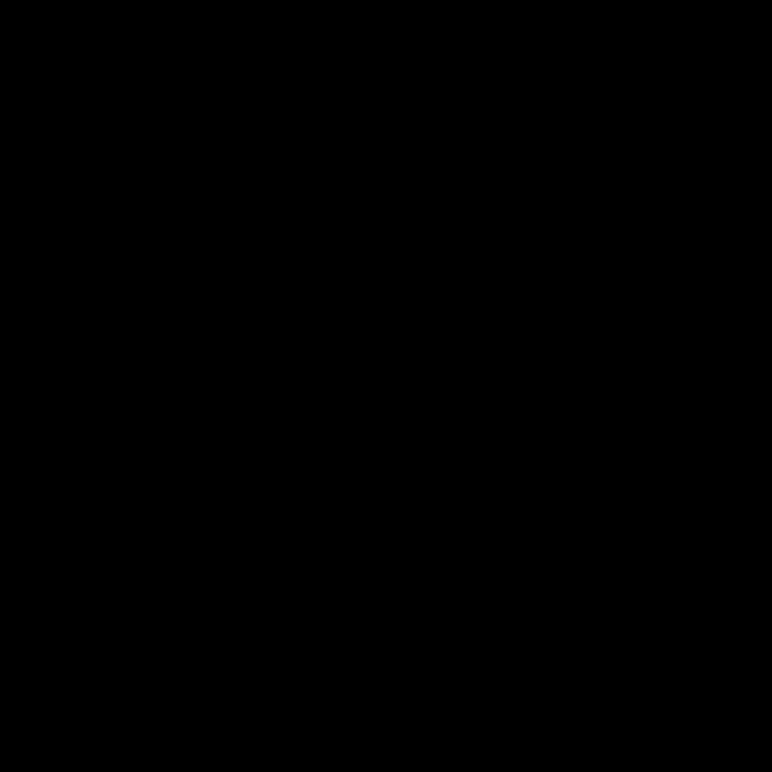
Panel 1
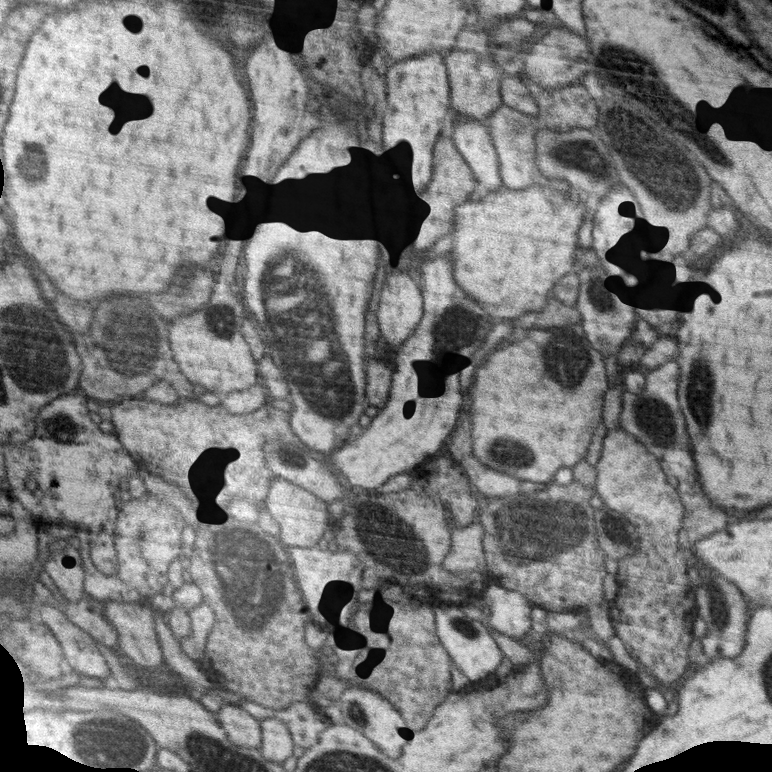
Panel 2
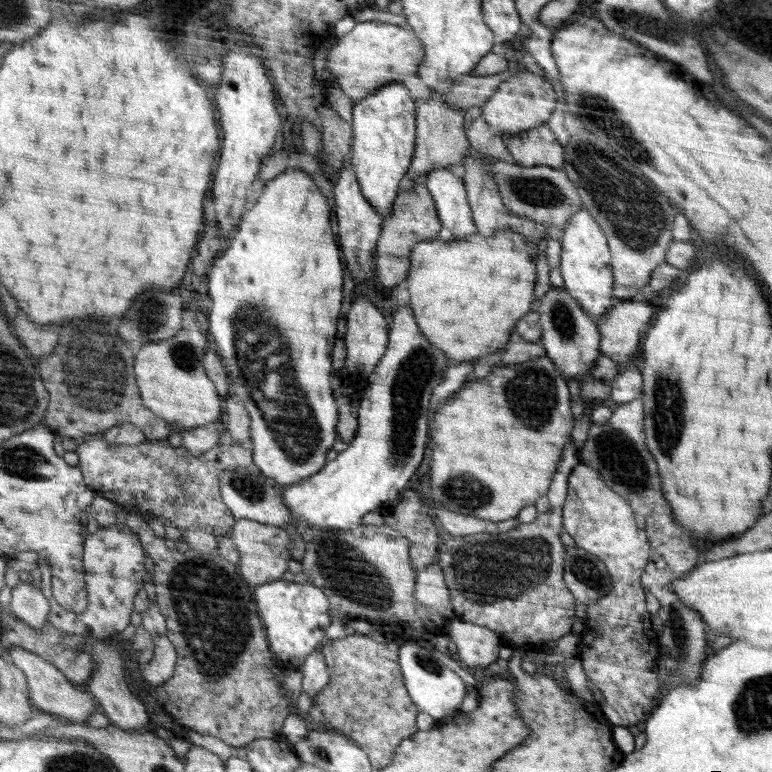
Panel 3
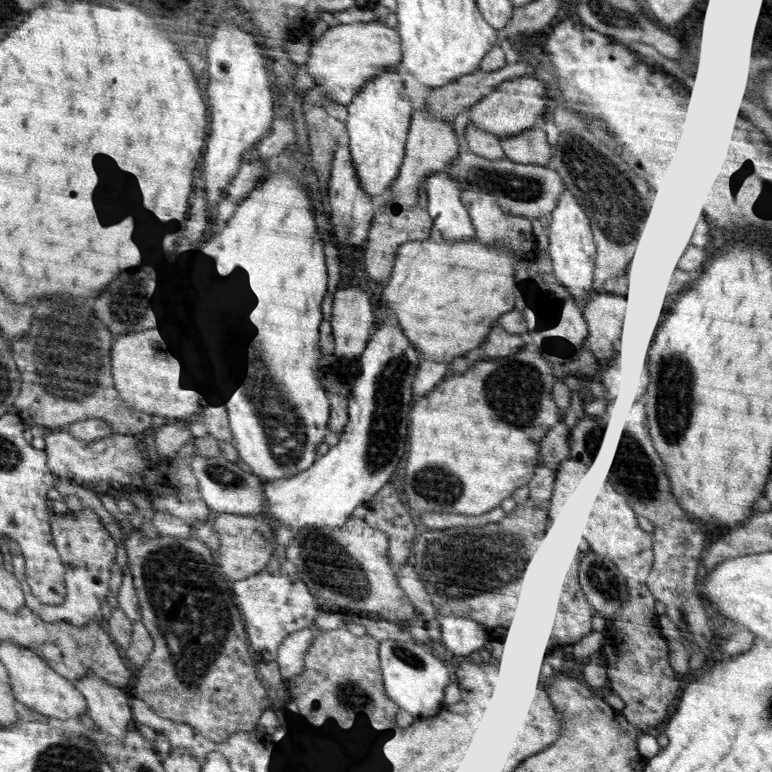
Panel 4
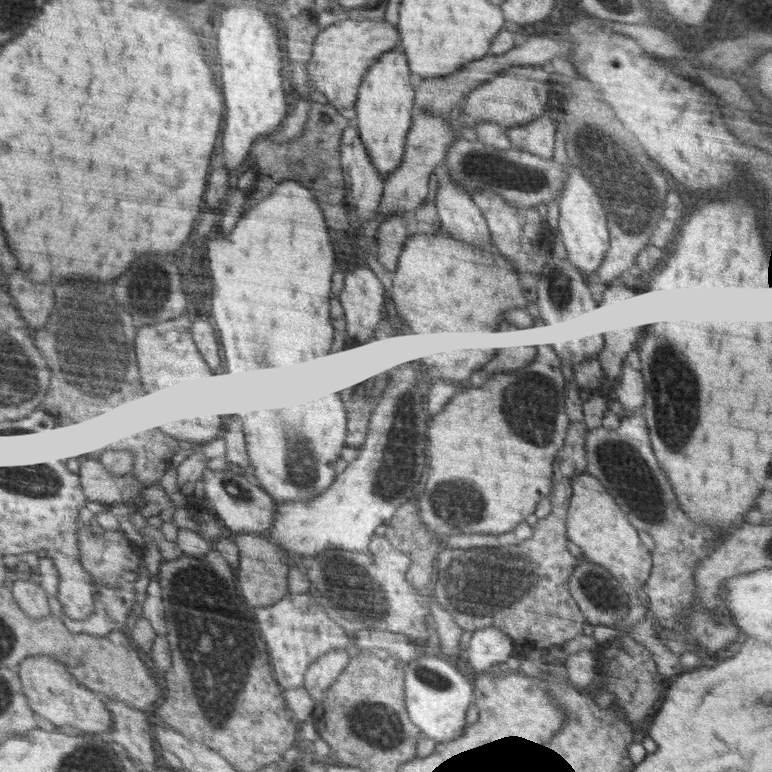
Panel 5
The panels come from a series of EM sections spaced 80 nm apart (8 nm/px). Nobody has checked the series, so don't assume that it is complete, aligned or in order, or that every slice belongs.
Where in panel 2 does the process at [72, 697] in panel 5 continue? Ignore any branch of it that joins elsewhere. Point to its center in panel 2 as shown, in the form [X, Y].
[81, 652]

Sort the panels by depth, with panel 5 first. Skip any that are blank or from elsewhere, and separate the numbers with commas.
5, 4, 3, 2

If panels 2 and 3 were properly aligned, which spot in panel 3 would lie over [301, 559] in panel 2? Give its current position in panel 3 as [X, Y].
[265, 595]

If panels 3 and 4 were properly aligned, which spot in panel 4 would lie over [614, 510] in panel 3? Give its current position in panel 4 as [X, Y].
[618, 512]

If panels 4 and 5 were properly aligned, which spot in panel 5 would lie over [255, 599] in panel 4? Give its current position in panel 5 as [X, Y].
[279, 626]

